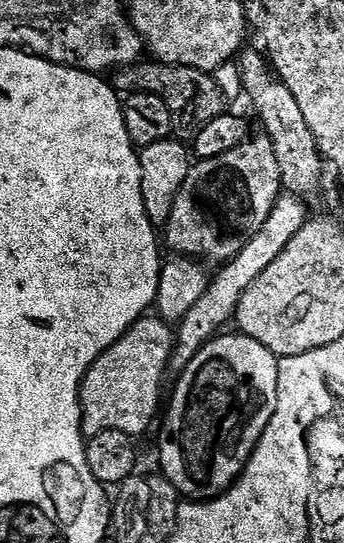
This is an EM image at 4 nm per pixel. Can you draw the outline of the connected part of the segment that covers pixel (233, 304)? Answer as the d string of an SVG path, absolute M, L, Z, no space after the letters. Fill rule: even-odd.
M281 195L270 218L266 218L266 226L262 226L262 230L258 230L258 234L254 234L254 238L246 242L246 246L233 260L227 261L221 267L224 269L217 276L211 277L208 289L204 291L202 298L198 298L198 302L190 306L190 310L184 315L184 319L179 321L175 329L170 361L173 373L183 372L185 366L194 358L194 354L198 354L198 350L202 350L202 346L223 329L220 327L227 320L229 323L235 317L238 302L242 294L246 294L246 286L250 286L250 282L254 282L254 278L258 278L258 274L262 274L262 270L266 270L266 266L270 266L270 262L274 262L274 258L278 258L278 254L286 250L286 246L290 246L290 238L294 238L294 234L302 230L306 219L304 204L305 201L299 196Z

